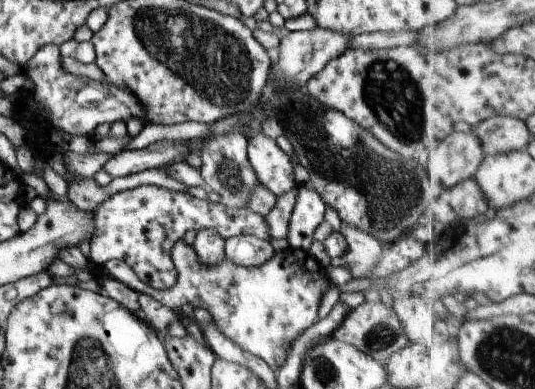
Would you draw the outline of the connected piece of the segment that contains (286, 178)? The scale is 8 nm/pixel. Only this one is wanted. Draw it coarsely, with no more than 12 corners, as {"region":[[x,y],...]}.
{"region":[[263,132],[248,140],[249,164],[275,198],[297,187],[293,160]]}

